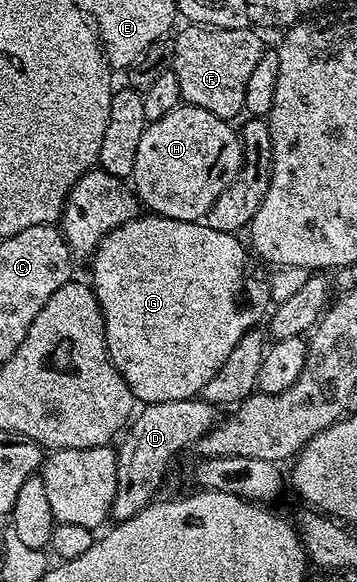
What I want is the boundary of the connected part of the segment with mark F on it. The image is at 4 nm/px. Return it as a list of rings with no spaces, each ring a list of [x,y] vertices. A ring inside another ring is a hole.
[[[194,23],[184,26],[173,37],[173,71],[177,75],[177,87],[181,87],[183,101],[193,107],[213,111],[213,115],[222,121],[235,119],[238,113],[244,112],[245,87],[249,83],[249,75],[253,75],[258,60],[265,52],[265,45],[259,38],[262,36],[252,28],[212,29],[210,25]]]

